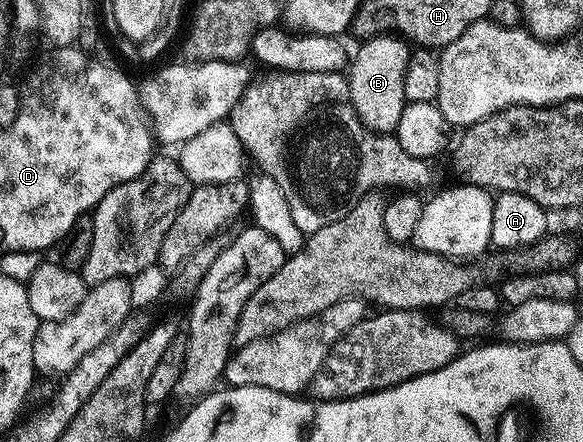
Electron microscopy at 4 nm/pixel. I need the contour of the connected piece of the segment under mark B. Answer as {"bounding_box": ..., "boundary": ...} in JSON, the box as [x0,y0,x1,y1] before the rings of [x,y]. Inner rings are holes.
{"bounding_box":[346,32,413,132],"boundary":[[[395,32],[379,34],[376,38],[369,38],[358,43],[359,51],[354,51],[349,62],[349,71],[346,75],[351,93],[350,102],[357,112],[357,116],[363,121],[368,130],[376,132],[393,132],[398,127],[398,120],[401,118],[402,110],[408,102],[405,100],[405,74],[411,63],[413,53],[408,39]]]}

